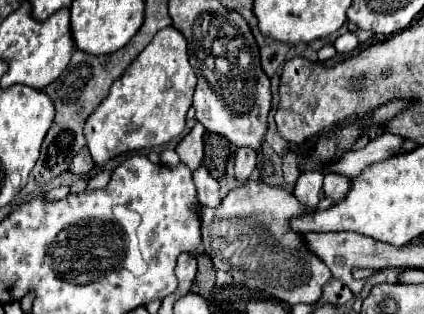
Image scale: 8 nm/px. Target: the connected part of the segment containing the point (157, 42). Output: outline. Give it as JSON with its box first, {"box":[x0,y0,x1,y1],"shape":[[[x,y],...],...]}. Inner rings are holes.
{"box":[84,26,196,166],"shape":[[[172,26],[160,30],[112,84],[110,94],[100,102],[96,112],[88,116],[88,124],[84,124],[84,138],[94,164],[104,166],[108,160],[124,152],[156,148],[180,136],[186,112],[192,106],[194,88],[196,76],[188,62],[184,36]],[[132,124],[136,124],[136,134],[128,134]]]}

